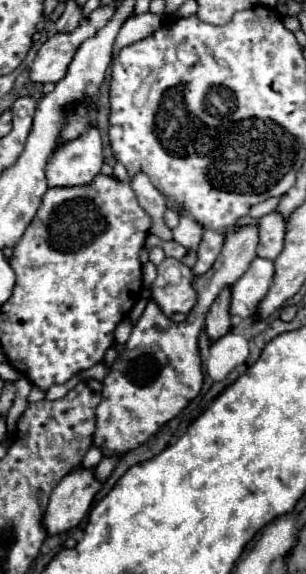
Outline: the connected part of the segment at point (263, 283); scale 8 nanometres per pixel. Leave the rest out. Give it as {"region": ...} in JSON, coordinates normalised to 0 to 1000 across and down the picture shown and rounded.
{"region":[[[830,449],[804,477],[758,495],[752,547],[817,554],[837,544],[843,526],[863,519],[889,495],[895,460],[876,449]]]}

